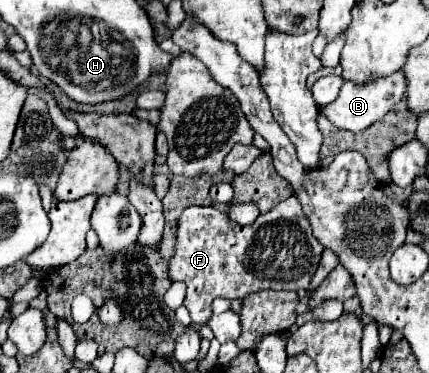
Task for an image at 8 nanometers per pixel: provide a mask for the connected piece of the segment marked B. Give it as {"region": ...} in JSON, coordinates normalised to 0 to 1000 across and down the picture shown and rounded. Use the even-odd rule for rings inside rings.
{"region":[[[923,190],[918,201],[904,206],[886,206],[858,228],[825,228],[825,223],[802,223],[793,239],[788,265],[779,265],[779,276],[760,282],[751,292],[751,303],[765,314],[769,330],[779,330],[788,346],[807,346],[807,351],[844,351],[853,340],[862,340],[872,324],[890,319],[946,249],[946,212],[937,190]]]}

